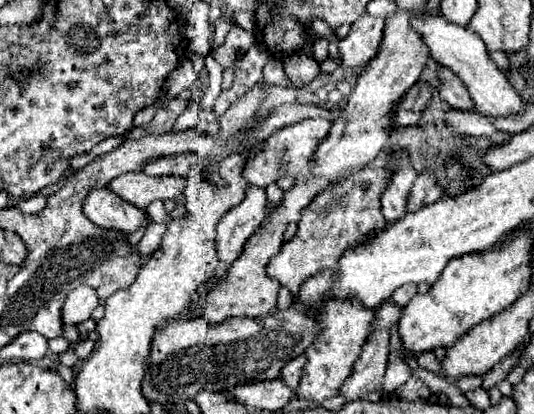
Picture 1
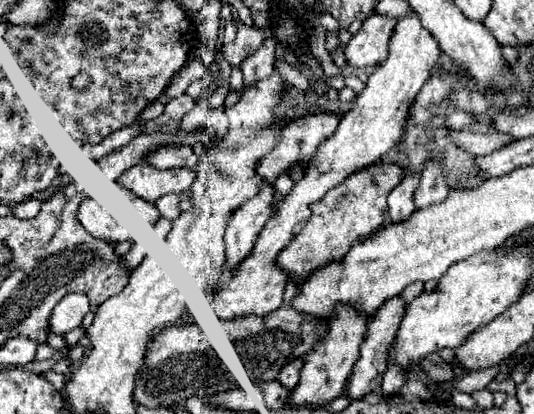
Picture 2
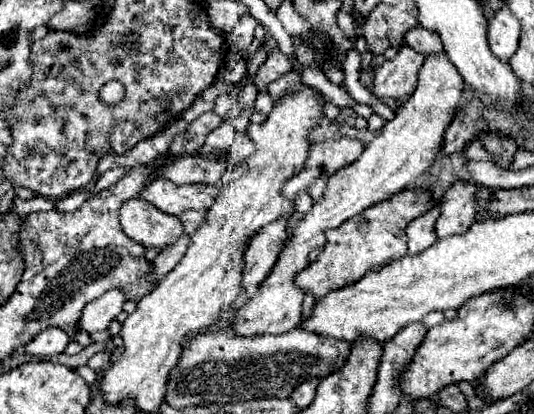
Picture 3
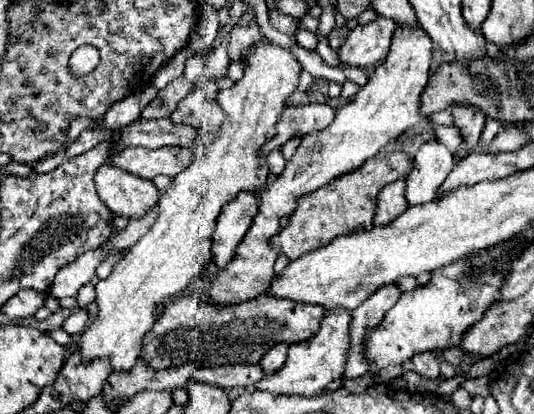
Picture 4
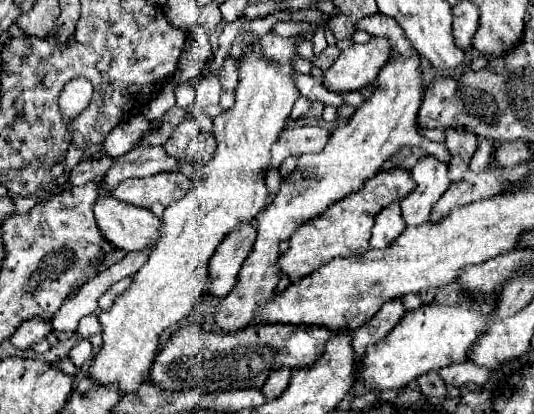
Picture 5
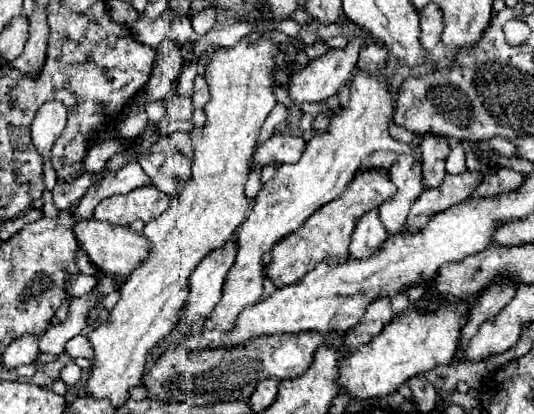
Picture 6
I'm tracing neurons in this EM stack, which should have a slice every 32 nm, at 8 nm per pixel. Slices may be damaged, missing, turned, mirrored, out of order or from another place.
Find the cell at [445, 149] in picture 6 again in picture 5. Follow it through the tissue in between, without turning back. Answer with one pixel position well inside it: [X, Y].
[463, 145]

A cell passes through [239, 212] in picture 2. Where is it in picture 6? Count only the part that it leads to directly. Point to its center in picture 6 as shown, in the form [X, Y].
[206, 283]

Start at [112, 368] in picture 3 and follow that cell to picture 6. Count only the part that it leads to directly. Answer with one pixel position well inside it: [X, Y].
[213, 203]

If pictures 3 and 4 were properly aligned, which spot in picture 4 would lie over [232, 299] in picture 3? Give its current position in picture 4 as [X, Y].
[203, 264]

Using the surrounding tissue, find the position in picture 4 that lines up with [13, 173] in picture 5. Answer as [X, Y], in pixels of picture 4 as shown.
[18, 139]

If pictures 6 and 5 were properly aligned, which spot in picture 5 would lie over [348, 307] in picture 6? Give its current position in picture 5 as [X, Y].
[364, 301]

